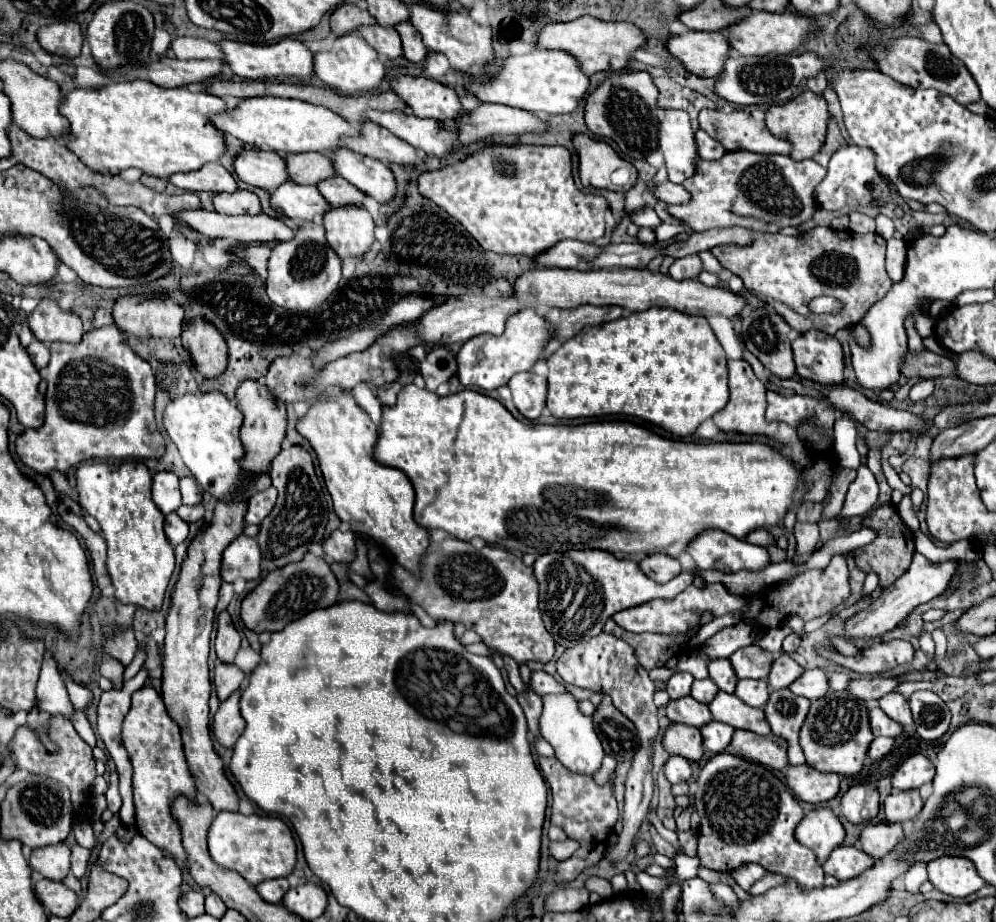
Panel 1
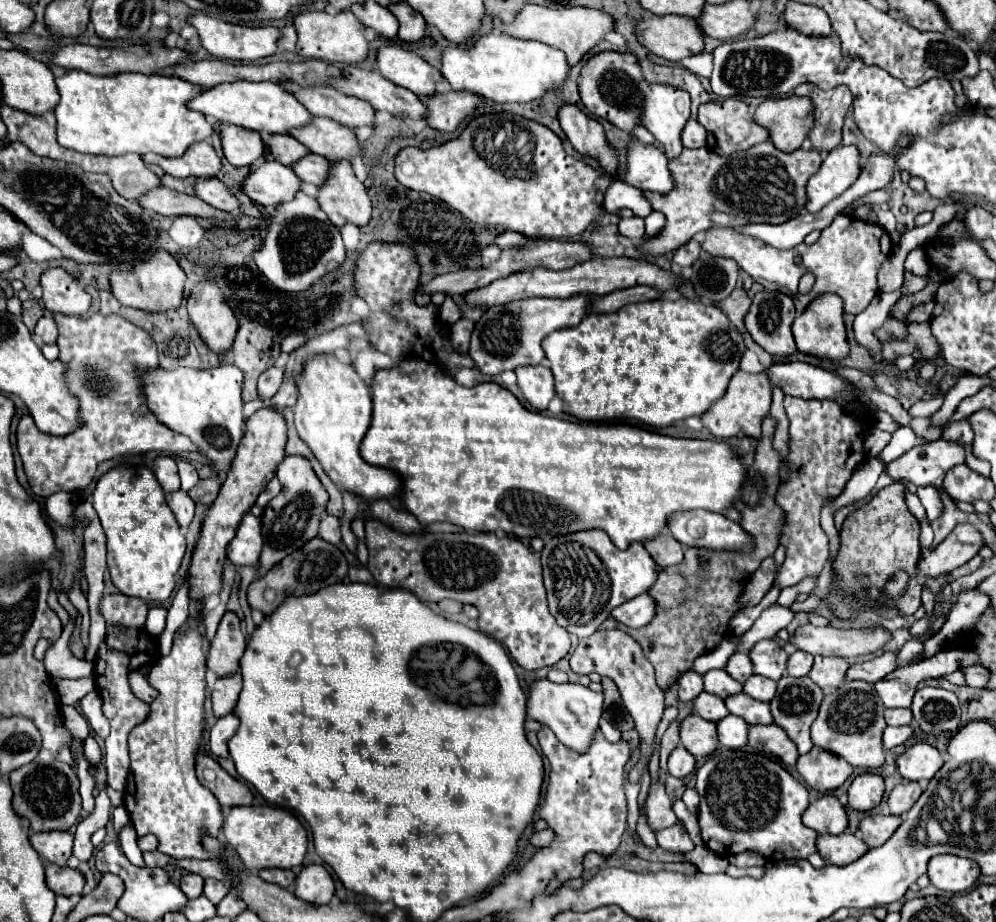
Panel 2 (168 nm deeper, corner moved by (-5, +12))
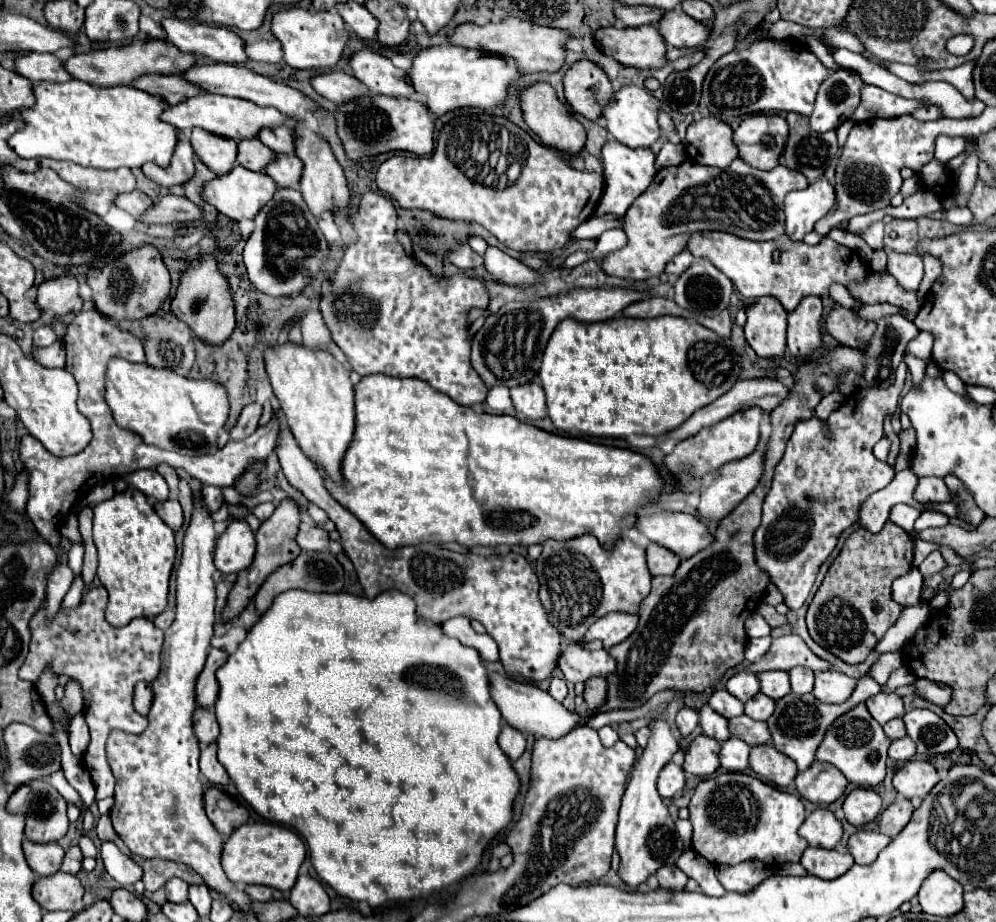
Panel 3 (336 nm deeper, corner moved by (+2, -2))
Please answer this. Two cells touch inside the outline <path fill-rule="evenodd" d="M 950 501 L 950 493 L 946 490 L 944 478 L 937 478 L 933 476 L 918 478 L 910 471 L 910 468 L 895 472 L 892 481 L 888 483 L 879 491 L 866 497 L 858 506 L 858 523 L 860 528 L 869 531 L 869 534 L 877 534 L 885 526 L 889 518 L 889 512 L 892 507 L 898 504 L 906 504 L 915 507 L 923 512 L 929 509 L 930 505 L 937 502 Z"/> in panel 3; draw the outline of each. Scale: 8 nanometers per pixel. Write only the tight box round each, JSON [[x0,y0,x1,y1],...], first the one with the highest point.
[[858,468,929,534],[913,476,950,505]]

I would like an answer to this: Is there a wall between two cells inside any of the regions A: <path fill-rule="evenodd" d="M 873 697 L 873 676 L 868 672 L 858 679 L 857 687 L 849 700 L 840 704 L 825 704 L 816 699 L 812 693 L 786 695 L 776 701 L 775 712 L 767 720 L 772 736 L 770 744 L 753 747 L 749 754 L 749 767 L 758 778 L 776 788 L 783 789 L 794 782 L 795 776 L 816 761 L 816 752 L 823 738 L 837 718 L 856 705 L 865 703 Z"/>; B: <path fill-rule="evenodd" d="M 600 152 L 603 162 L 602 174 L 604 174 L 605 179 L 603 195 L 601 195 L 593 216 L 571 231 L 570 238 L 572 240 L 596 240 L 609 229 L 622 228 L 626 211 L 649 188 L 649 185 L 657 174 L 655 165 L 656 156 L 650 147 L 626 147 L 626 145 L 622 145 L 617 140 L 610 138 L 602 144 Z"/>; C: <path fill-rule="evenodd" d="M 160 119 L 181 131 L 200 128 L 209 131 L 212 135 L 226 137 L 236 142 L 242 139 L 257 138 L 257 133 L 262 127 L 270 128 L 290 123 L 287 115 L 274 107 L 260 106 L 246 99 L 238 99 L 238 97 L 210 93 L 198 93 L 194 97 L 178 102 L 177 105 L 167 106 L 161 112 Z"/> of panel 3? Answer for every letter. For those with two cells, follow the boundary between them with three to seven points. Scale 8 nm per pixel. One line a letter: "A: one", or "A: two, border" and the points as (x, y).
A: two, border (771, 742), (796, 764), (798, 771)
B: two, border (593, 216), (608, 213), (623, 216)
C: one

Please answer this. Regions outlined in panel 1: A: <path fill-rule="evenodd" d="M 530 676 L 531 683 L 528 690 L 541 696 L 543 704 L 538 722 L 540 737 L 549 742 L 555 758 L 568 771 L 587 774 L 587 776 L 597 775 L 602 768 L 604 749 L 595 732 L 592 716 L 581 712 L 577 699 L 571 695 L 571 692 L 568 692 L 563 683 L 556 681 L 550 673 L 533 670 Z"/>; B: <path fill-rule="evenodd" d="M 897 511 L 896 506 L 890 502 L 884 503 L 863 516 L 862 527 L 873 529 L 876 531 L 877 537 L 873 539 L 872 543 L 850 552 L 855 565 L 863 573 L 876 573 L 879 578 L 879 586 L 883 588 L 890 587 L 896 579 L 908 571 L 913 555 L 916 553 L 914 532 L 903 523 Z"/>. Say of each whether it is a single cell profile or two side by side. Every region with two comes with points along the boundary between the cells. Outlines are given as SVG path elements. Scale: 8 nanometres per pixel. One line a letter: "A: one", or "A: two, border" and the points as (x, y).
A: two, border (568, 692), (548, 693), (541, 696)
B: one

